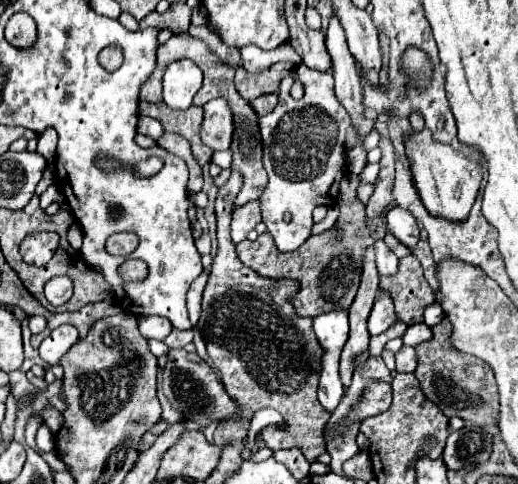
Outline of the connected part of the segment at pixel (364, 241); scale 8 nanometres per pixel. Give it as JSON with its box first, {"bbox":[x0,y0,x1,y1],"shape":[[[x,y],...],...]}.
{"bbox":[236,173,386,317],"shape":[[[346,173],[346,177],[340,183],[338,193],[338,205],[340,215],[336,225],[322,233],[312,235],[302,247],[290,253],[278,251],[274,245],[274,239],[270,233],[260,235],[256,241],[242,241],[236,247],[238,259],[256,271],[262,277],[268,279],[296,279],[300,289],[294,297],[290,297],[290,303],[294,305],[296,313],[300,317],[318,317],[332,309],[348,309],[350,303],[356,297],[360,275],[362,275],[362,255],[366,247],[370,247],[376,239],[384,239],[386,225],[384,219],[368,221],[364,215],[364,205],[356,199],[356,189],[360,185],[360,179],[354,177],[354,173]]]}

